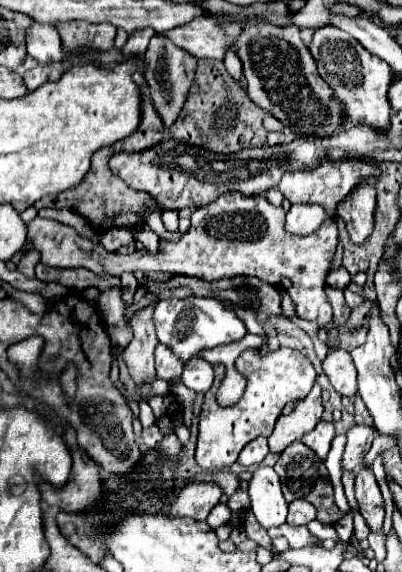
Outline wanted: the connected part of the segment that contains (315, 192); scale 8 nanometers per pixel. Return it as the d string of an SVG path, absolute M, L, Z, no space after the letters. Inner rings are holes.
M343 159L343 161L323 161L323 165L309 169L309 171L285 171L277 189L295 203L319 203L325 213L335 219L337 217L337 205L347 199L347 195L353 193L353 189L359 187L359 183L373 185L383 171L377 167L375 161L369 159Z

